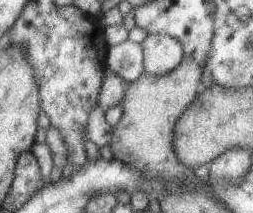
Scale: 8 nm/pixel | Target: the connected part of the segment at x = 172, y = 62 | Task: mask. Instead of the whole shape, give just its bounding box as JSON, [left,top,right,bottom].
[140,34,182,77]

